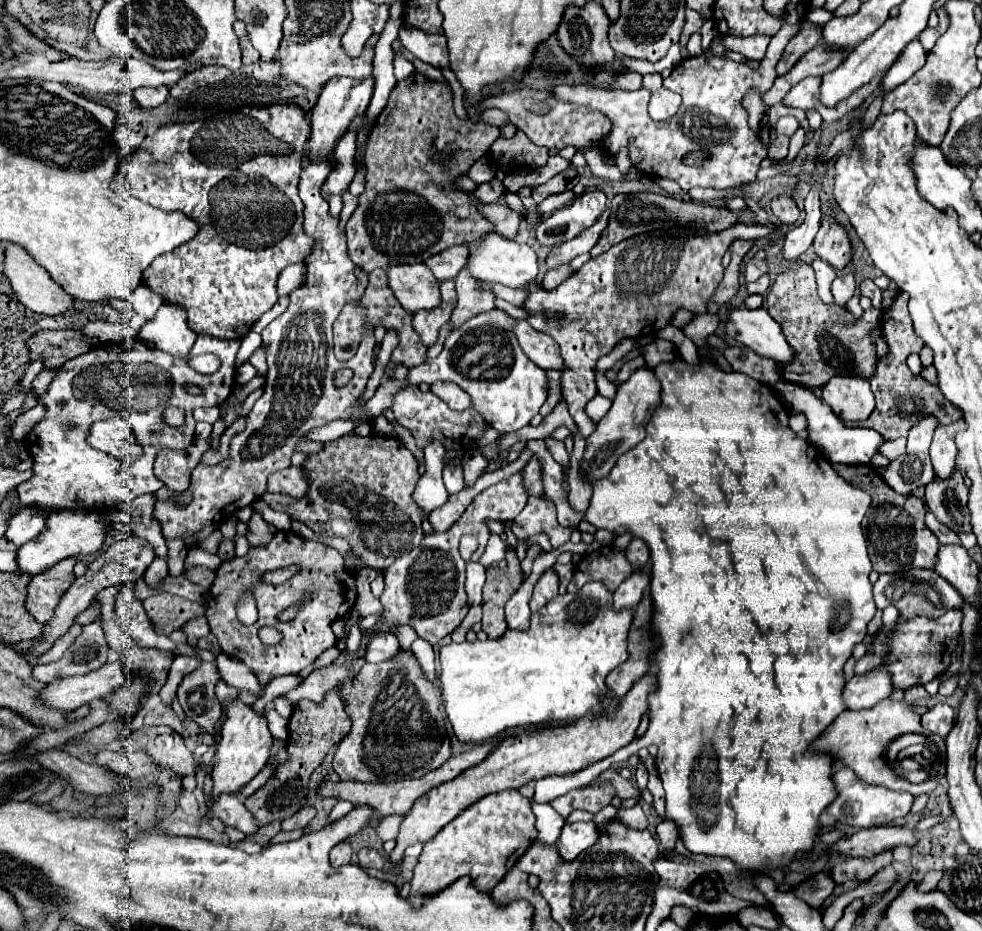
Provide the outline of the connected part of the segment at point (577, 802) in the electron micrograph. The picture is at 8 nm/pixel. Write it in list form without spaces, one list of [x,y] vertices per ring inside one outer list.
[[[606,782],[600,786],[582,786],[582,788],[570,790],[564,796],[554,798],[550,806],[564,818],[568,818],[572,810],[586,810],[590,814],[596,814],[604,806],[608,806],[614,796],[616,796],[614,786]]]

